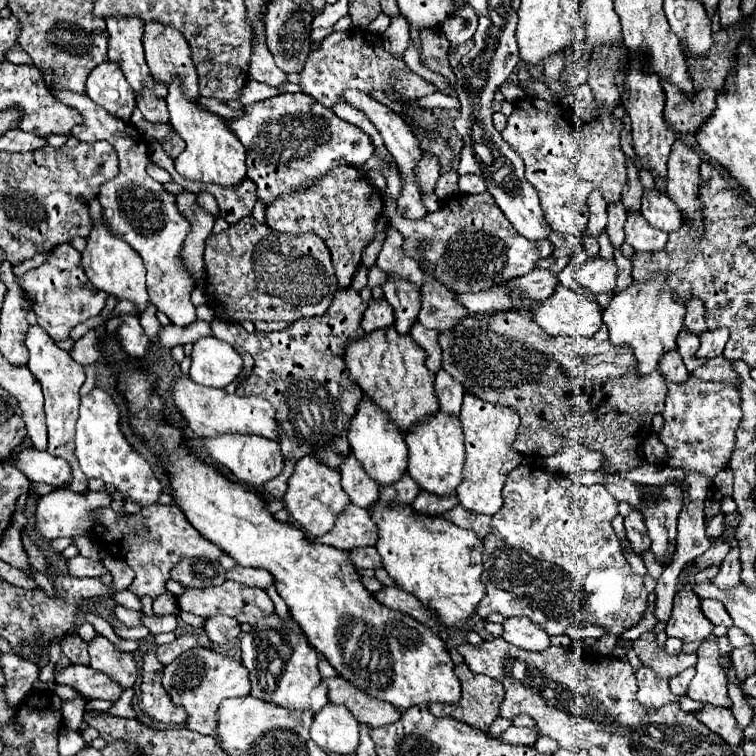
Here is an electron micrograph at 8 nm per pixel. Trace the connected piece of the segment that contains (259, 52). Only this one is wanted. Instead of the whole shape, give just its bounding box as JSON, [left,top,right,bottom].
[250,18,286,87]

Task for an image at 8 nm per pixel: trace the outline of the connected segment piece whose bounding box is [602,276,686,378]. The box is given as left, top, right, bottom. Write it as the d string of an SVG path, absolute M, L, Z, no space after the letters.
M654 276L650 282L632 282L624 292L614 294L610 306L602 312L602 320L608 326L610 342L628 344L636 356L636 368L640 378L658 368L658 360L676 348L678 332L684 326L686 306L672 300L672 290L664 282L664 276Z

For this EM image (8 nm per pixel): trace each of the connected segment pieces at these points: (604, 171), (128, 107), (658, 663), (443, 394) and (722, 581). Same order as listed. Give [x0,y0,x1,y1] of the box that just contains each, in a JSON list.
[[502,48,626,236],[86,62,136,122],[632,632,696,680],[434,370,464,416],[712,548,740,590]]

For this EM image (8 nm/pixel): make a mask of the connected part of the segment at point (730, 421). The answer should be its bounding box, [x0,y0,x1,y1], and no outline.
[658,376,742,476]

